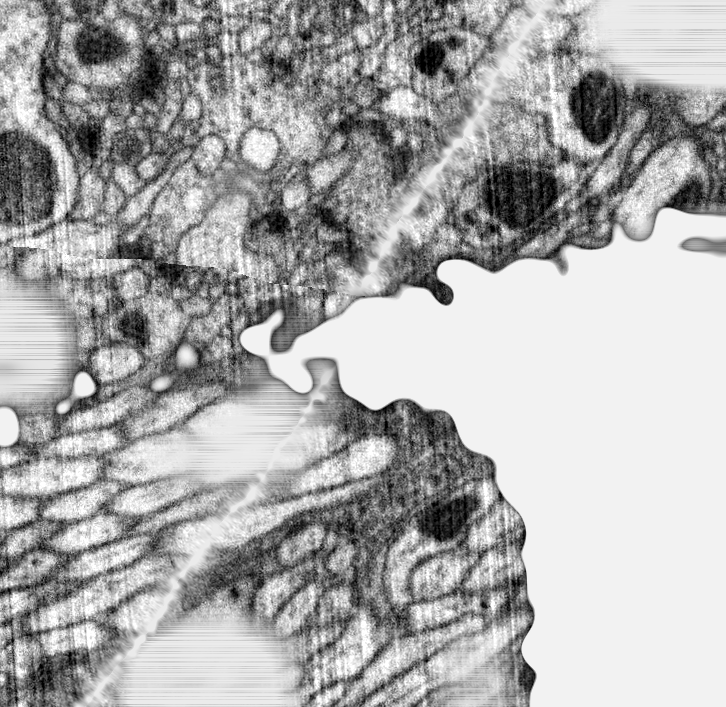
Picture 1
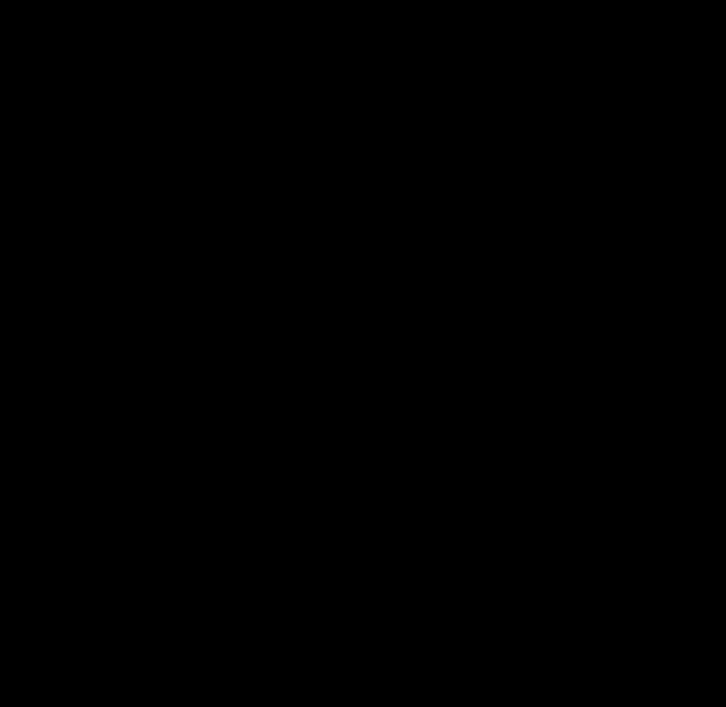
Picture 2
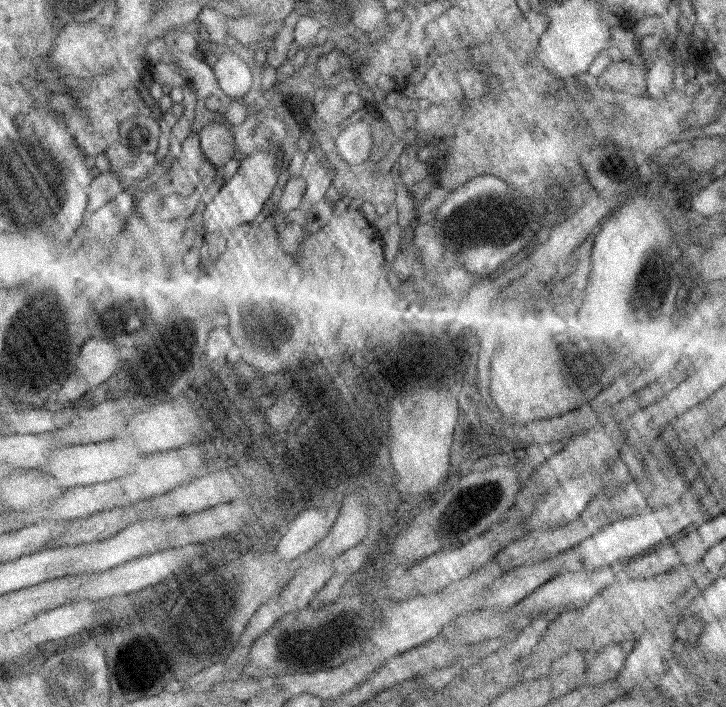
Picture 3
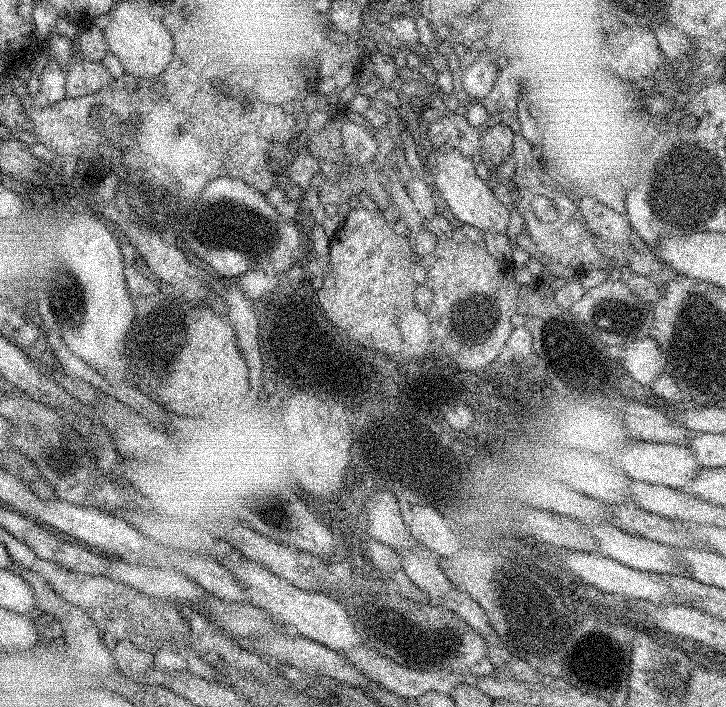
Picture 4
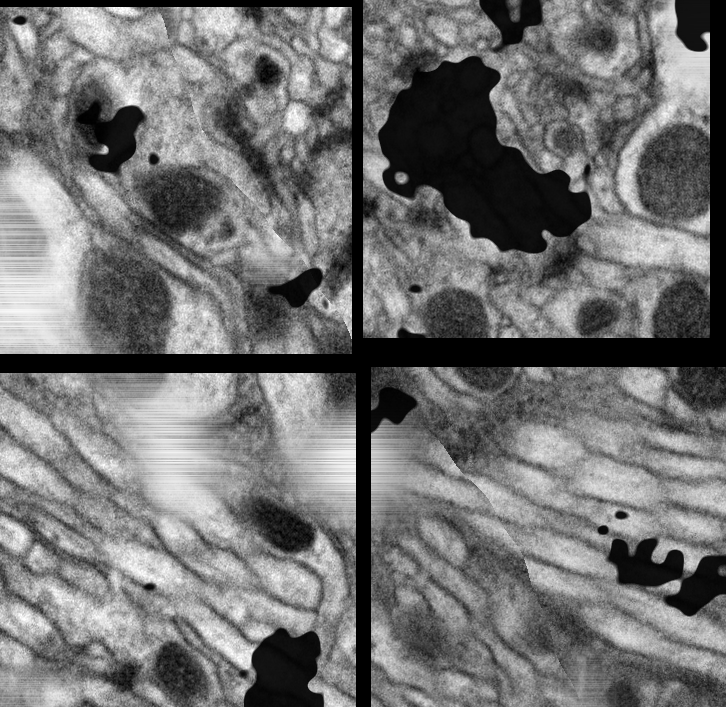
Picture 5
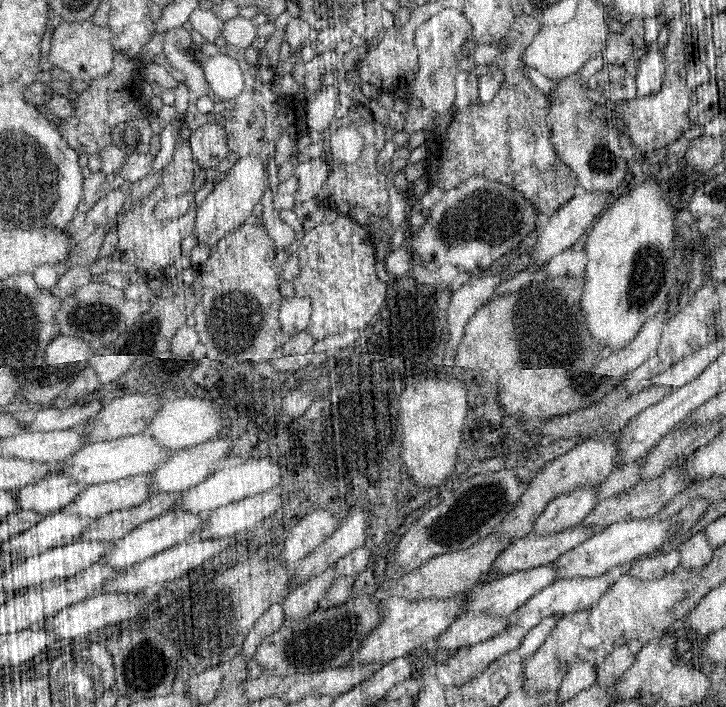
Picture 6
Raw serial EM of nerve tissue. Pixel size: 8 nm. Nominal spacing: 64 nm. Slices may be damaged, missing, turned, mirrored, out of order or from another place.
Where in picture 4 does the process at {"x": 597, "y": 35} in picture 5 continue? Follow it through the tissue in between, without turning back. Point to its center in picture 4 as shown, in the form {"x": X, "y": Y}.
{"x": 631, "y": 54}

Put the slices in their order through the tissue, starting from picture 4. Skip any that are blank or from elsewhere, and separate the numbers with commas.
4, 3, 6, 5, 1

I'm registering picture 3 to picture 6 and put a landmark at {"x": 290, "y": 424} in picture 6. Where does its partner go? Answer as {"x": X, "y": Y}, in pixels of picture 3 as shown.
{"x": 281, "y": 426}

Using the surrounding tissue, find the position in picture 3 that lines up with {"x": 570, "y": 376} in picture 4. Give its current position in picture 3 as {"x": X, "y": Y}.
{"x": 168, "y": 378}

